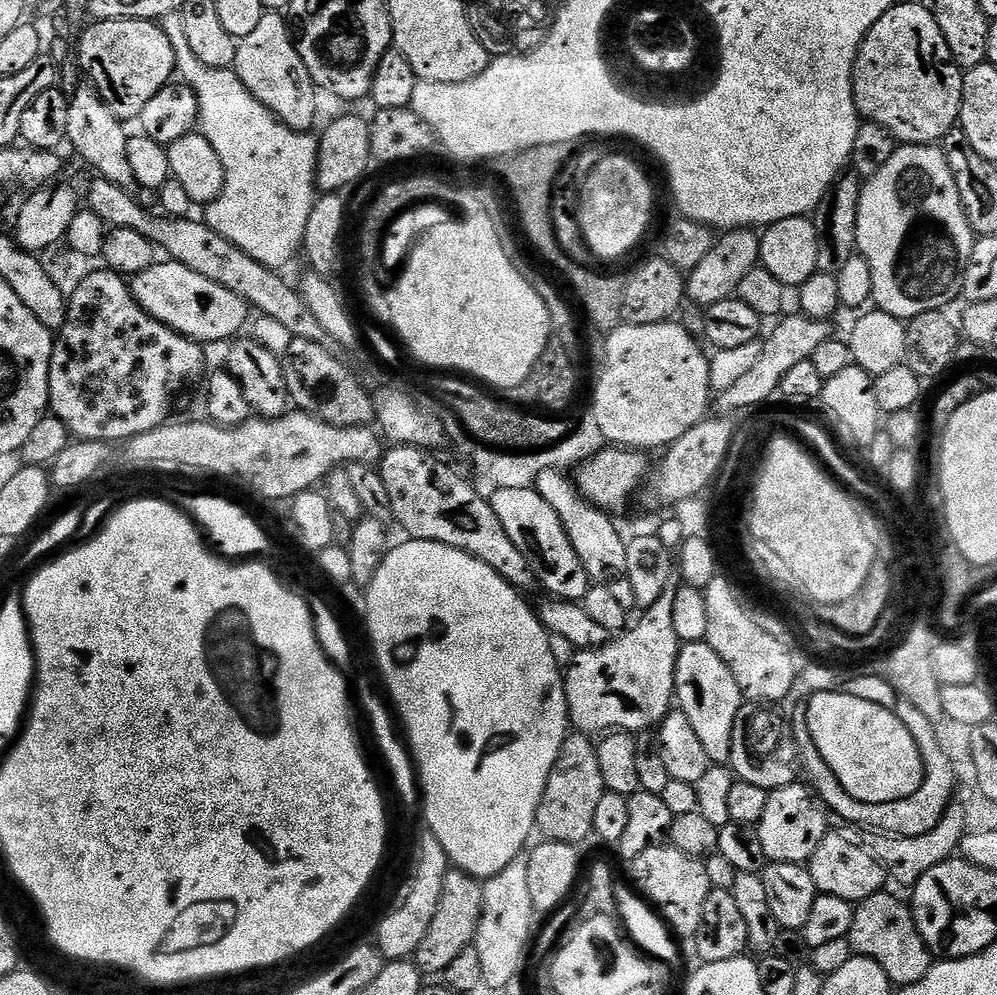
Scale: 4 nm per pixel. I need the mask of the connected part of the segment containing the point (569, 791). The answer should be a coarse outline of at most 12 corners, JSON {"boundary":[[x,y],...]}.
{"boundary":[[569,734],[535,831],[580,846],[606,789],[596,744]]}

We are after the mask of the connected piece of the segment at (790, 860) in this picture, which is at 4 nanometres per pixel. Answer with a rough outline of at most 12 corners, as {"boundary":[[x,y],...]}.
{"boundary":[[797,782],[768,793],[756,828],[774,864],[803,864],[829,813]]}

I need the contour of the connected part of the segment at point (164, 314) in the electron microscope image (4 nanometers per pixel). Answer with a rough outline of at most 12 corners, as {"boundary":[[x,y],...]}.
{"boundary":[[186,265],[130,287],[158,322],[204,346],[239,337],[249,305]]}

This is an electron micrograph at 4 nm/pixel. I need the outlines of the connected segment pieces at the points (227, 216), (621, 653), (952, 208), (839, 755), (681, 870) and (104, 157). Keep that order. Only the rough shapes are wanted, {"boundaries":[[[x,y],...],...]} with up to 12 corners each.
{"boundaries":[[[163,17],[198,131],[226,170],[202,220],[281,270],[318,199],[317,137]],[[673,570],[632,627],[566,668],[581,733],[653,729],[675,699]],[[906,144],[860,189],[872,300],[947,309],[978,237],[943,147]],[[819,692],[806,727],[858,802],[910,798],[922,754],[895,711]],[[668,842],[630,862],[635,891],[695,938],[713,890],[703,860]],[[84,82],[69,99],[67,147],[95,175],[137,187],[125,121]]]}

